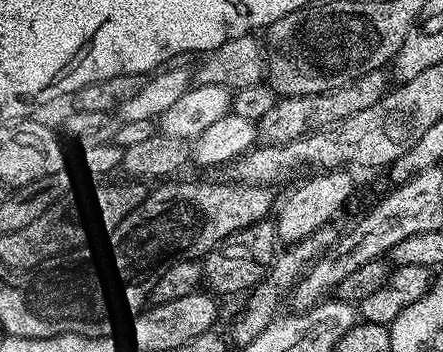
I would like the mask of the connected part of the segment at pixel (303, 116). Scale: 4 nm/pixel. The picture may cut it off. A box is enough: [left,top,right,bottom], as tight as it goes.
[258,69,390,145]

